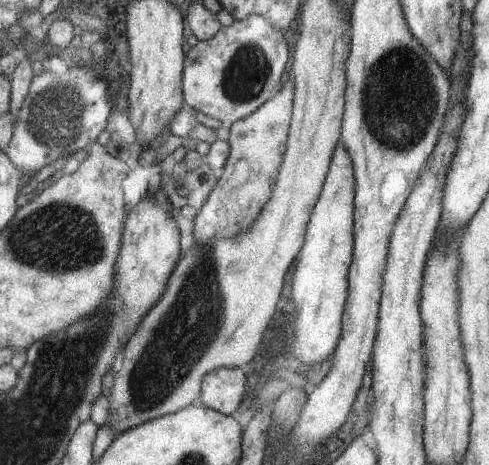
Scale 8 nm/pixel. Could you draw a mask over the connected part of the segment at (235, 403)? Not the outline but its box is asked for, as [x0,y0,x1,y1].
[198,367,246,415]

